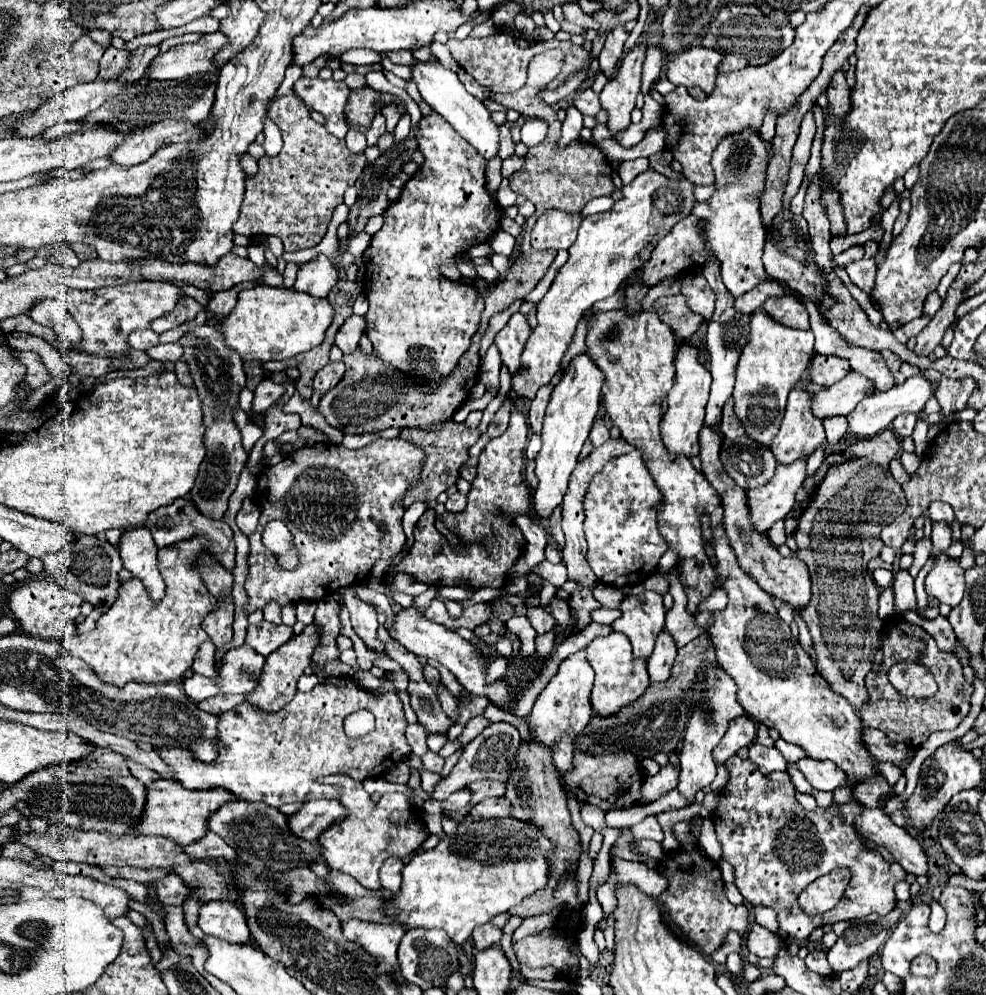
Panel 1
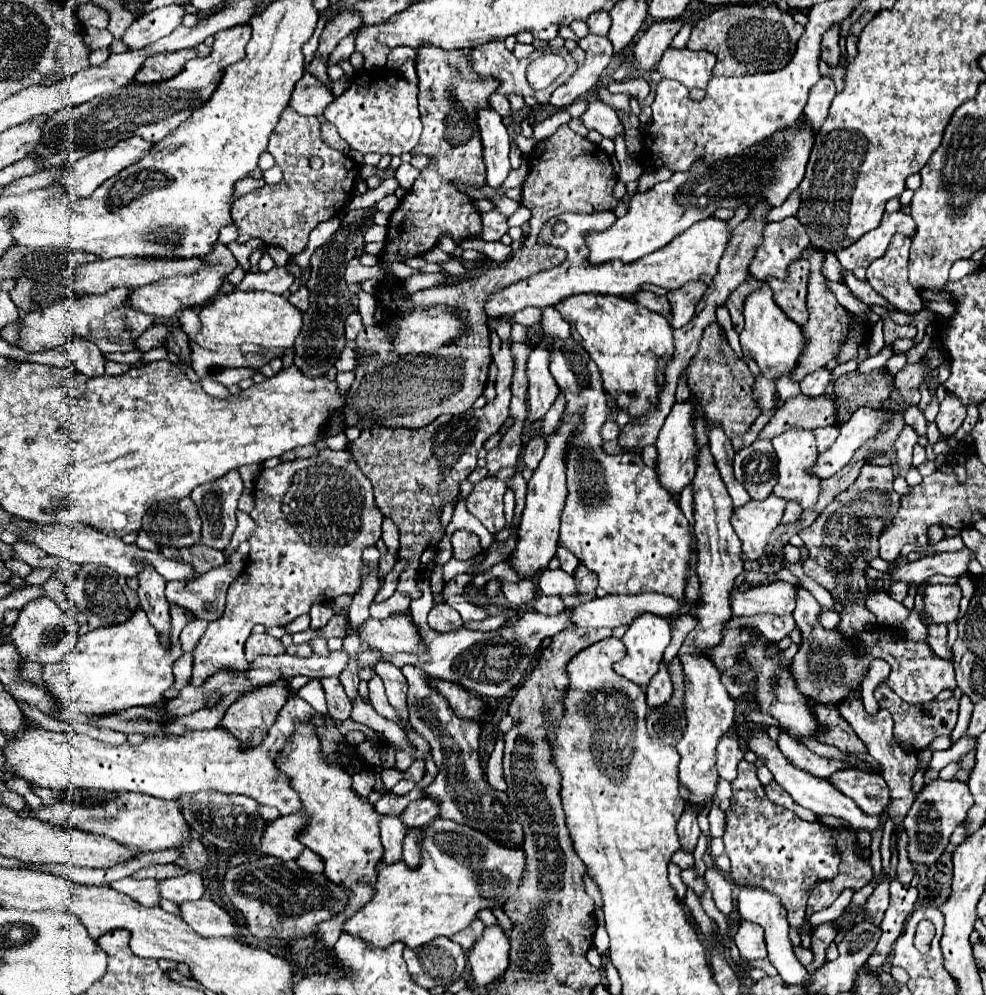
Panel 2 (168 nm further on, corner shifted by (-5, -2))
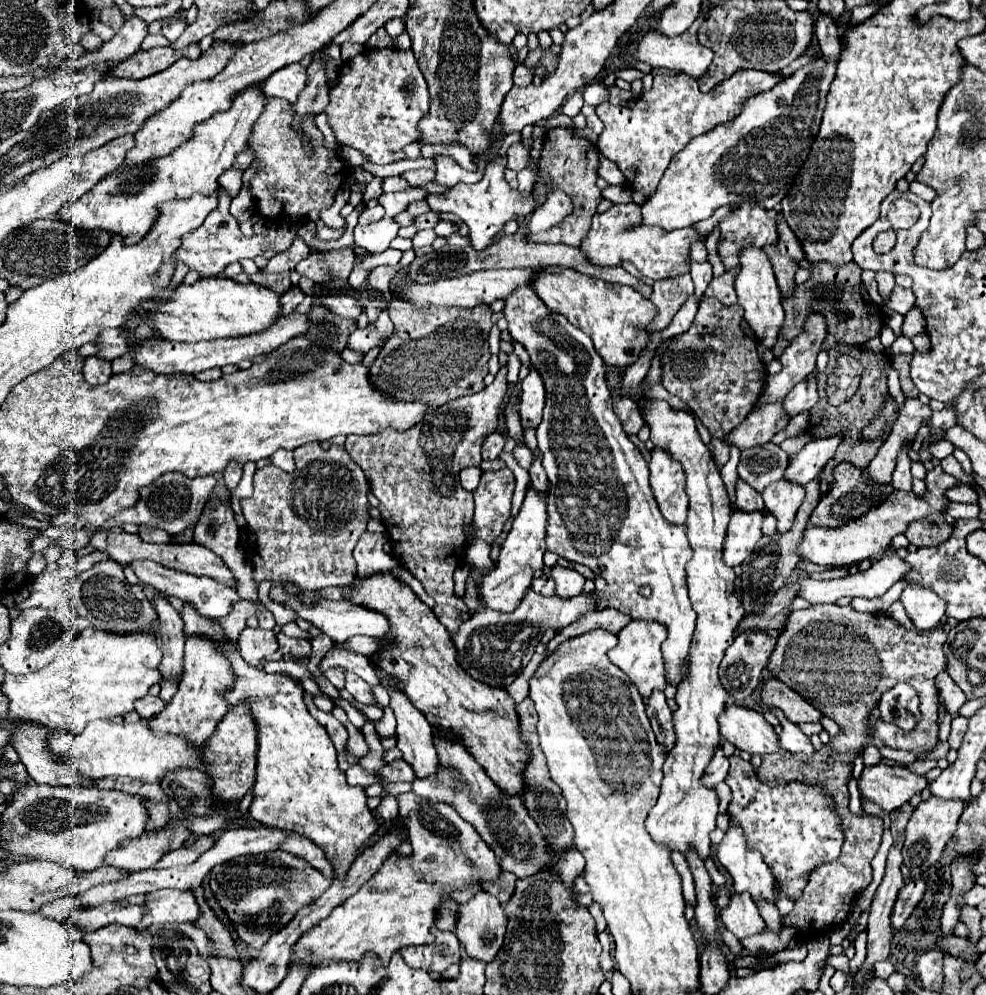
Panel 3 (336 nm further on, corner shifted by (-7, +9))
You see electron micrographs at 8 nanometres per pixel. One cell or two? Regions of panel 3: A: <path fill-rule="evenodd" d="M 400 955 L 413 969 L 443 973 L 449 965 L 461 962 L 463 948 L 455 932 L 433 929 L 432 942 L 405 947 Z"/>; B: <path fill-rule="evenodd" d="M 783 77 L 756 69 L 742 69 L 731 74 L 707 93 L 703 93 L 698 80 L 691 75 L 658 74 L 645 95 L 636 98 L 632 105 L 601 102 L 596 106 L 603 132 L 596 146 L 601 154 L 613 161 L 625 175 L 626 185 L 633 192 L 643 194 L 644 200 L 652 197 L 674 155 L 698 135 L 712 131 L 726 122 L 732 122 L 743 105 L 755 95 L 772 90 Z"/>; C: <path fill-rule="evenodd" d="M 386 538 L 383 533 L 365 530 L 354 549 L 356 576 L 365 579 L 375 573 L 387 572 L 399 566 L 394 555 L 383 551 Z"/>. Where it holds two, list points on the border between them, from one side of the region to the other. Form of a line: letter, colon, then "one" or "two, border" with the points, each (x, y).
A: one
B: one
C: one

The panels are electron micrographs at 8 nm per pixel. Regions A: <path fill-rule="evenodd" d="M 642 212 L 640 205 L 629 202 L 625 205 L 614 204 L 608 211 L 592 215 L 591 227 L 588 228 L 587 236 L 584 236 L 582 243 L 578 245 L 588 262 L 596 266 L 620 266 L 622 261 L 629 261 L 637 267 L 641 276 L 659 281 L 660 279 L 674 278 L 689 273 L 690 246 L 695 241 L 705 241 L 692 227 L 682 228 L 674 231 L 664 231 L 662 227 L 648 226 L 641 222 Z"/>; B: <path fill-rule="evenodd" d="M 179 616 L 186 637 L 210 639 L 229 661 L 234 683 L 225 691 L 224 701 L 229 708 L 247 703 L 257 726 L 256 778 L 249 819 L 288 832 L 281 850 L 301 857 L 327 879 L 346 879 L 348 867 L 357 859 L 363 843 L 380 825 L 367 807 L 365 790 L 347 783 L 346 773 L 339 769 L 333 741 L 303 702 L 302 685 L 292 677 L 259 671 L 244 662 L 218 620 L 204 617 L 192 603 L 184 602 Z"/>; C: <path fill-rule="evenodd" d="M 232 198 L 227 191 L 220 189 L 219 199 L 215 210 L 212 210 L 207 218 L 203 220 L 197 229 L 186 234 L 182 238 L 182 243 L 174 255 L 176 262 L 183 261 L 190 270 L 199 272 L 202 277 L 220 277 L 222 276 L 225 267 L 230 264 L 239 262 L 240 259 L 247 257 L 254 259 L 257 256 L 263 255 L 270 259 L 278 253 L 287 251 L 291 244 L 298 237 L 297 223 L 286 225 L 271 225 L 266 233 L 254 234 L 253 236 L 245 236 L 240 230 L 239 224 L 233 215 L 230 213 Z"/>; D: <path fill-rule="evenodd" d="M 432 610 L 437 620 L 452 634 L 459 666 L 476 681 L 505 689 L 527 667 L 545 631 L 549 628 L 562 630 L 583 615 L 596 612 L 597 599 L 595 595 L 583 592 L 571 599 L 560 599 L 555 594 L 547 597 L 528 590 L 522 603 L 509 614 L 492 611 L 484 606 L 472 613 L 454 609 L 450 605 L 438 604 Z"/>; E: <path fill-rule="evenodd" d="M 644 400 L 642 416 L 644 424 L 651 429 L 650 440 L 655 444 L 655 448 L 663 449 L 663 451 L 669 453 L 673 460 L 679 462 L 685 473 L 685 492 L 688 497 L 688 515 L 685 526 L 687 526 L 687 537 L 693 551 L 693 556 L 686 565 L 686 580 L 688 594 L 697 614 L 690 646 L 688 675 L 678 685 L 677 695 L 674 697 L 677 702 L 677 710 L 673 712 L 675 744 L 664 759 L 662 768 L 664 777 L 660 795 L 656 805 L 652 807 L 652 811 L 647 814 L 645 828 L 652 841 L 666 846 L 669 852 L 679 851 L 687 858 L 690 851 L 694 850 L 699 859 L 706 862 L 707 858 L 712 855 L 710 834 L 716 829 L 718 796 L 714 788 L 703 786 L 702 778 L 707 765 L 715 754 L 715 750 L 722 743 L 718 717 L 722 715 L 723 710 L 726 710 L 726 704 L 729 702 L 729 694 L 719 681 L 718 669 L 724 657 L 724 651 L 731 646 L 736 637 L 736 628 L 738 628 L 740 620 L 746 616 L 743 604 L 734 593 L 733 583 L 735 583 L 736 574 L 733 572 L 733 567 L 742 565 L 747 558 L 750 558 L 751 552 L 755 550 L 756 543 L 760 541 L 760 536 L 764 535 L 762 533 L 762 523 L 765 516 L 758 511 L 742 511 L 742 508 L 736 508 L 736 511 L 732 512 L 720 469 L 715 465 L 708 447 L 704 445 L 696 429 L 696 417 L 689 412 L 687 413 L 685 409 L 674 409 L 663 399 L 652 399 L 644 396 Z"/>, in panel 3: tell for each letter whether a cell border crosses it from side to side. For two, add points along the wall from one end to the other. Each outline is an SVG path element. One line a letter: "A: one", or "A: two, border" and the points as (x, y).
A: one
B: two, border (289, 833), (291, 831), (296, 832), (310, 838), (323, 851), (332, 865), (333, 878)
C: one
D: two, border (471, 613), (459, 626), (458, 630), (452, 634)
E: two, border (732, 512), (726, 526), (726, 534), (722, 544), (722, 560), (732, 568)

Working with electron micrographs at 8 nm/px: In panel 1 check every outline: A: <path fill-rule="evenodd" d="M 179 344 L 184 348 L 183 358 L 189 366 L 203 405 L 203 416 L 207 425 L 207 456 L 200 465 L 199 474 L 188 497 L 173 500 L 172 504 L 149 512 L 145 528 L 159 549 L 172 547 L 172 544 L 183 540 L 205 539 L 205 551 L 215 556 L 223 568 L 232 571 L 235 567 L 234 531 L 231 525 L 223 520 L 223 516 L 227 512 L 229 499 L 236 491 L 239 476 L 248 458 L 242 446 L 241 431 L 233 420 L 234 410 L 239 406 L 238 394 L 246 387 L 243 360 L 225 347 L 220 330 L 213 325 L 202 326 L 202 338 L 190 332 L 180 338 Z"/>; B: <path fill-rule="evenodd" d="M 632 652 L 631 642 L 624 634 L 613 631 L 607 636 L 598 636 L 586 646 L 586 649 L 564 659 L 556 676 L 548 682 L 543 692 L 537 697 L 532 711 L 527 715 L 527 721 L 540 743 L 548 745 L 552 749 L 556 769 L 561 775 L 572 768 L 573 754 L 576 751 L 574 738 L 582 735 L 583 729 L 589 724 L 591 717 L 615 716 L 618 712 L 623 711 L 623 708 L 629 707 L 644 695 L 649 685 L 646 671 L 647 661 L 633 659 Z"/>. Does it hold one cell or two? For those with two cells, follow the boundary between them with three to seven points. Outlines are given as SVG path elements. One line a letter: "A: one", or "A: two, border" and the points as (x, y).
A: two, border (188, 497), (203, 515), (212, 519), (222, 518)
B: two, border (585, 649), (585, 659), (593, 674), (589, 693), (589, 705), (593, 716)

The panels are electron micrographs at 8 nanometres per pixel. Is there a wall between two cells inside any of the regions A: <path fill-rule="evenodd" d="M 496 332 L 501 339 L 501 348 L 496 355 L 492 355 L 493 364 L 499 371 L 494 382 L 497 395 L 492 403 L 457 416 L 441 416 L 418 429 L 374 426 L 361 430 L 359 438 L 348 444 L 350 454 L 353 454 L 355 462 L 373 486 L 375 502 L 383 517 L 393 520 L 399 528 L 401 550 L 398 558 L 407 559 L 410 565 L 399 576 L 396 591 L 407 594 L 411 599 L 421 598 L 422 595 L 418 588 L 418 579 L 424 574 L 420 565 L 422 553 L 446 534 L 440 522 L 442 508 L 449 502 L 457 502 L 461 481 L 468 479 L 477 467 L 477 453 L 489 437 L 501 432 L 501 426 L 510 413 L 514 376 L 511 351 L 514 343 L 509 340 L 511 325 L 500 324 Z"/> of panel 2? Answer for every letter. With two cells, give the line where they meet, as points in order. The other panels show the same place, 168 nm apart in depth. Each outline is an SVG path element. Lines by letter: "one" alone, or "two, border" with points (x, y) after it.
A: one

